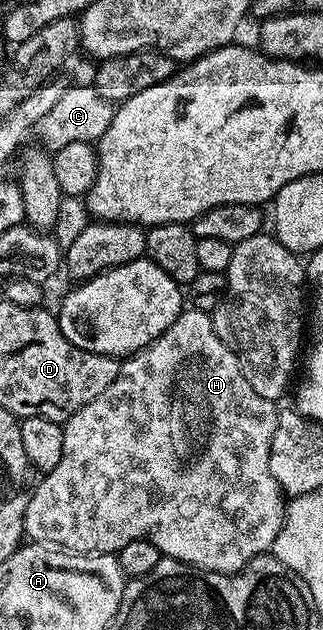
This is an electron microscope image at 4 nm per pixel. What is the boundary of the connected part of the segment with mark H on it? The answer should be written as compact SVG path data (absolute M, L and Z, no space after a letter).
M185 308L179 313L177 320L173 320L173 324L165 328L161 337L153 340L144 350L130 355L120 365L117 380L113 380L113 384L109 384L109 388L105 388L101 396L89 400L89 404L85 404L73 417L62 423L65 448L61 448L61 460L57 468L46 471L40 477L43 479L37 484L34 483L31 499L25 508L24 535L32 543L46 544L72 554L118 555L119 550L129 544L129 540L147 538L164 558L175 558L178 562L195 566L199 570L237 574L256 556L270 551L283 523L285 495L273 472L269 470L269 452L273 444L273 432L277 428L278 415L279 410L272 399L262 398L257 396L257 392L253 392L249 380L245 380L237 356L225 345L221 336L217 336L210 313Z

